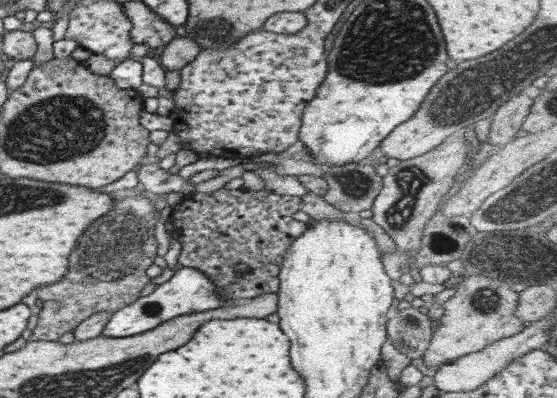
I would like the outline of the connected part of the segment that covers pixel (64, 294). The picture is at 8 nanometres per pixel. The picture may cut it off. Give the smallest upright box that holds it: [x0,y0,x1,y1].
[31,195,158,341]

